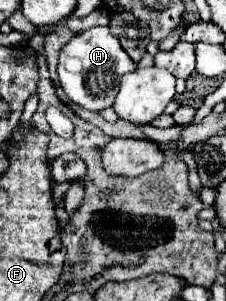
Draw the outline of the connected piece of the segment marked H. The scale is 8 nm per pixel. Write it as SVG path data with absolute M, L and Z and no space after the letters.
M92 27L86 31L78 31L60 51L58 61L58 77L60 87L64 89L66 97L88 109L88 111L102 111L112 107L114 97L118 93L120 77L134 71L136 65L130 55L122 49L118 37L110 31L110 27Z

